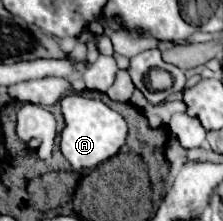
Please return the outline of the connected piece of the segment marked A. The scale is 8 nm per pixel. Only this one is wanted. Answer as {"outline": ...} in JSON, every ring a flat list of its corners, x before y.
{"outline":[[75,94,67,96,65,100,67,100,67,112,65,112,67,126,61,132,61,154,71,164,71,168,75,172,91,170,101,162,109,160,111,156,115,156,125,144,125,136,127,136,125,120,101,100,91,100]]}

